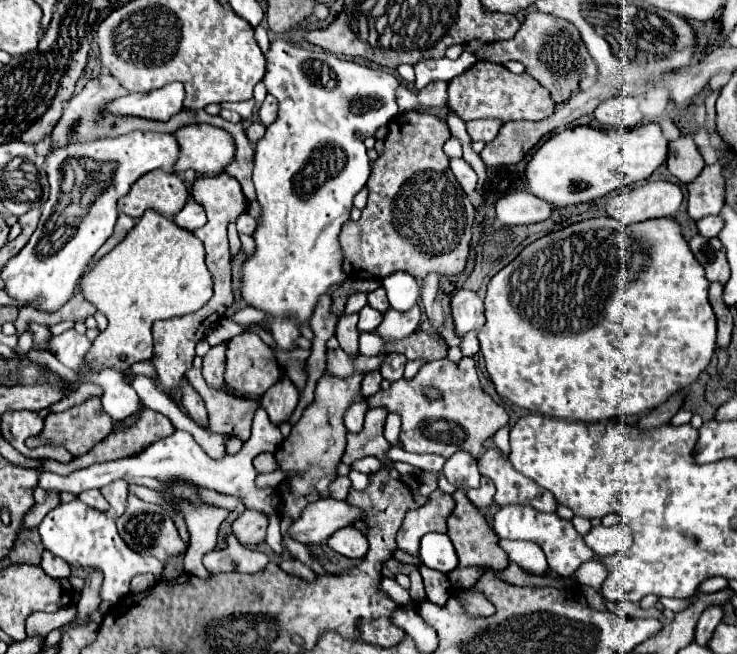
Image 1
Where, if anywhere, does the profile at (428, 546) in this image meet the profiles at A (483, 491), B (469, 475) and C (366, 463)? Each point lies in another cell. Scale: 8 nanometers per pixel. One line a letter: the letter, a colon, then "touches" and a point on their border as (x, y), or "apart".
A: apart
B: apart
C: apart

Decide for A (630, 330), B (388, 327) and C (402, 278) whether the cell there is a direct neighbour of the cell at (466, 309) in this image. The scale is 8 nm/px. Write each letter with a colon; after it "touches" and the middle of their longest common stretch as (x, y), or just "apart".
A: touches (483, 314)
B: apart
C: apart

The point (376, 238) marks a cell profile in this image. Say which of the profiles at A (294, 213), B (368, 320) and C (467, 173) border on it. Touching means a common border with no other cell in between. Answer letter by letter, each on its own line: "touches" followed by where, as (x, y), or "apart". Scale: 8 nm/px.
A: touches (341, 249)
B: apart
C: touches (456, 178)

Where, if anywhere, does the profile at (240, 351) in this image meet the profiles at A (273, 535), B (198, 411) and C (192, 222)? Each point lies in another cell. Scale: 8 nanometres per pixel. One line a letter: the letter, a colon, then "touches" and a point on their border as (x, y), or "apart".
A: apart
B: apart
C: apart

